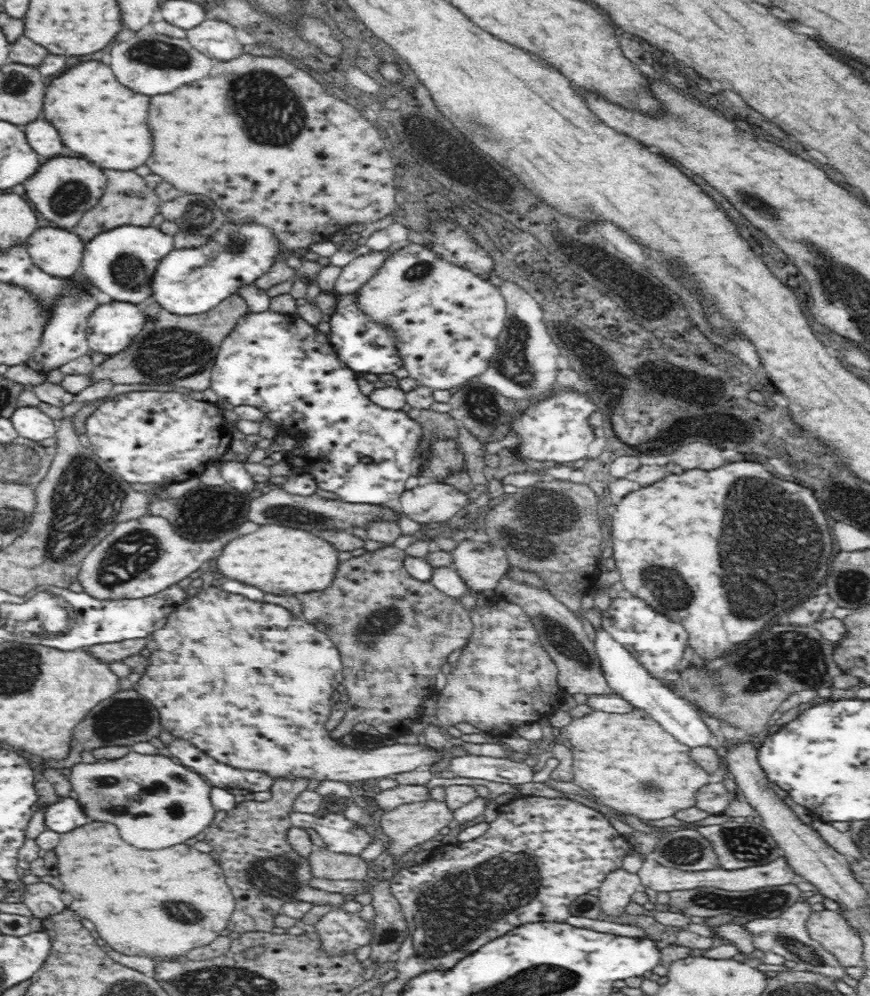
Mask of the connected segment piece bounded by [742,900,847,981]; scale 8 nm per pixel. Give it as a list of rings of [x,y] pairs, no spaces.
[[[806,900],[797,901],[790,909],[782,912],[777,918],[758,918],[742,925],[747,932],[751,933],[754,947],[763,953],[775,953],[784,957],[786,960],[794,960],[799,967],[823,974],[830,980],[840,980],[847,967],[842,966],[830,952],[827,952],[818,942],[810,938],[807,932],[806,922],[813,912],[812,905]]]

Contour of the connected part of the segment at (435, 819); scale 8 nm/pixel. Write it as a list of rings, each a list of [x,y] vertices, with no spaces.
[[[422,800],[420,802],[412,802],[396,807],[394,810],[387,811],[380,818],[381,829],[384,830],[385,836],[390,840],[388,846],[388,854],[392,854],[392,858],[402,856],[404,852],[408,852],[410,848],[424,847],[432,843],[432,838],[446,826],[453,826],[453,811],[448,808],[445,800]]]

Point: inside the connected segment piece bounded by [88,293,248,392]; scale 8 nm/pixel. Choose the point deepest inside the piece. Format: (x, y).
(179, 350)

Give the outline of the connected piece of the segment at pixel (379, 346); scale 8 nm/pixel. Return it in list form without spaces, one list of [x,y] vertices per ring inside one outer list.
[[[356,294],[338,295],[337,300],[337,310],[329,320],[330,331],[327,336],[338,358],[360,375],[369,372],[376,375],[392,374],[394,370],[402,368],[402,359],[388,326],[380,325],[368,318],[356,303]]]

